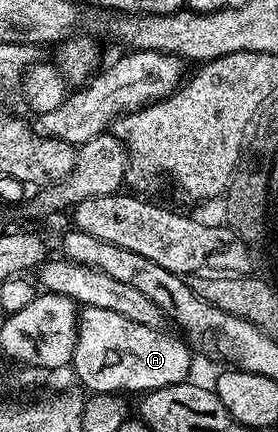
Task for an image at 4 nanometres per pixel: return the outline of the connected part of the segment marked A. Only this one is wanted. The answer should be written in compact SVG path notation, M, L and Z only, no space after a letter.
M87 306L78 316L72 371L94 394L159 390L191 377L191 347L181 337L178 338L173 338L166 330L136 324L128 320L128 316L120 316L120 312Z

